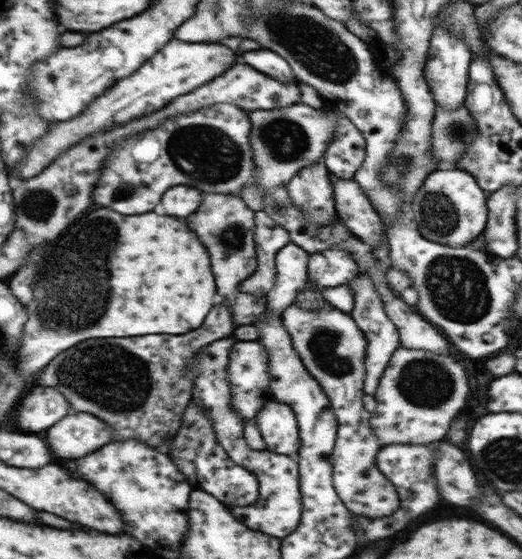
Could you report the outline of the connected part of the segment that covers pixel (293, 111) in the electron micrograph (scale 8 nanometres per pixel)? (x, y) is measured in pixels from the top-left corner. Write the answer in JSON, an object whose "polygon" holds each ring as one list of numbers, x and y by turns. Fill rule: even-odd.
{"polygon":[[299,101,284,108,255,110,249,112,251,120,250,143,253,162,257,168,257,183,245,185,239,197,255,212,263,209,263,193,277,186,286,186,303,167,321,161,327,147,334,139,334,128,339,123,337,112,333,113,331,102,322,108,312,108]]}

